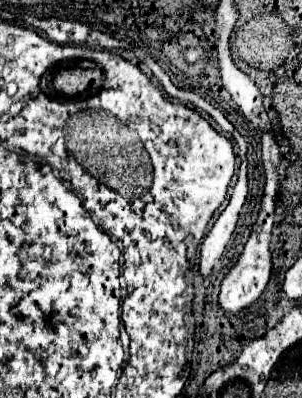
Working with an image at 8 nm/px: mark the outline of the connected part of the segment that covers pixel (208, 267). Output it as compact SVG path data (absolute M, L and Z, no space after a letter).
M237 178L237 184L233 188L233 194L229 198L227 208L219 214L213 228L203 238L201 256L199 256L199 274L203 278L211 276L213 266L221 260L225 248L232 238L241 206L245 202L245 192L247 192L247 178Z

